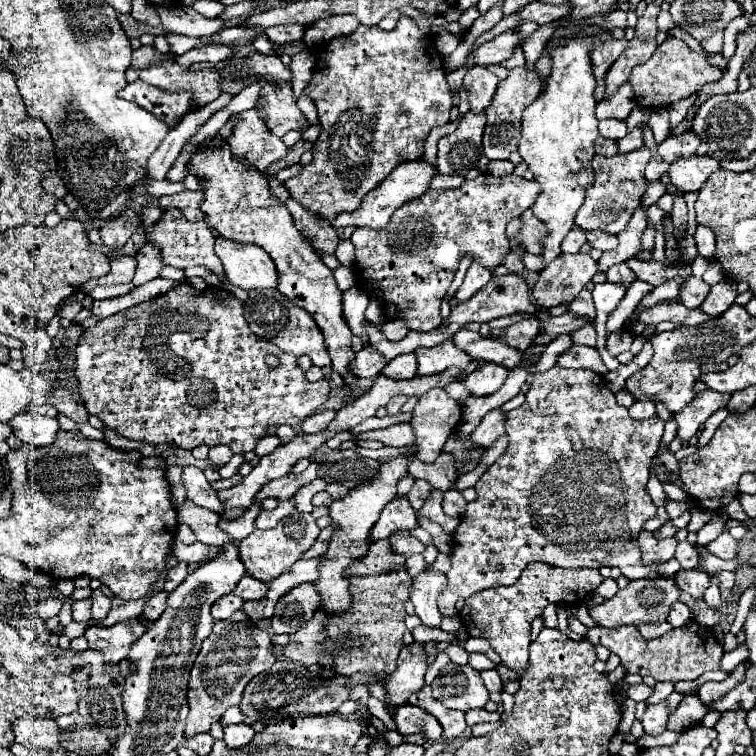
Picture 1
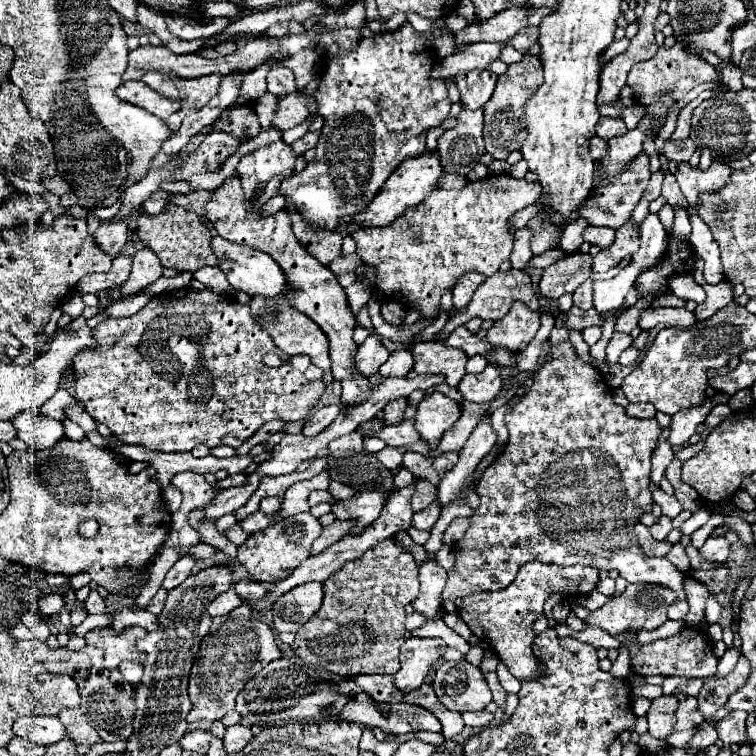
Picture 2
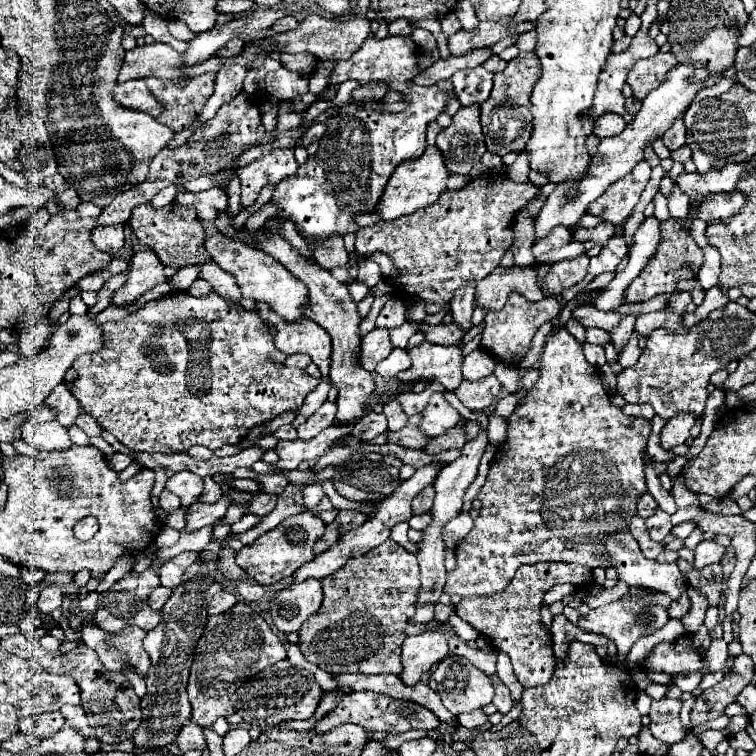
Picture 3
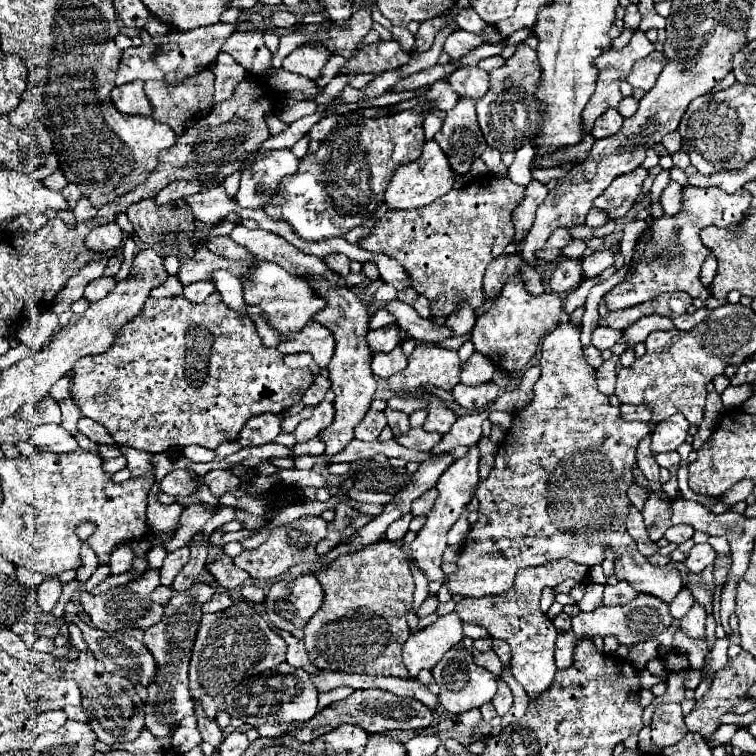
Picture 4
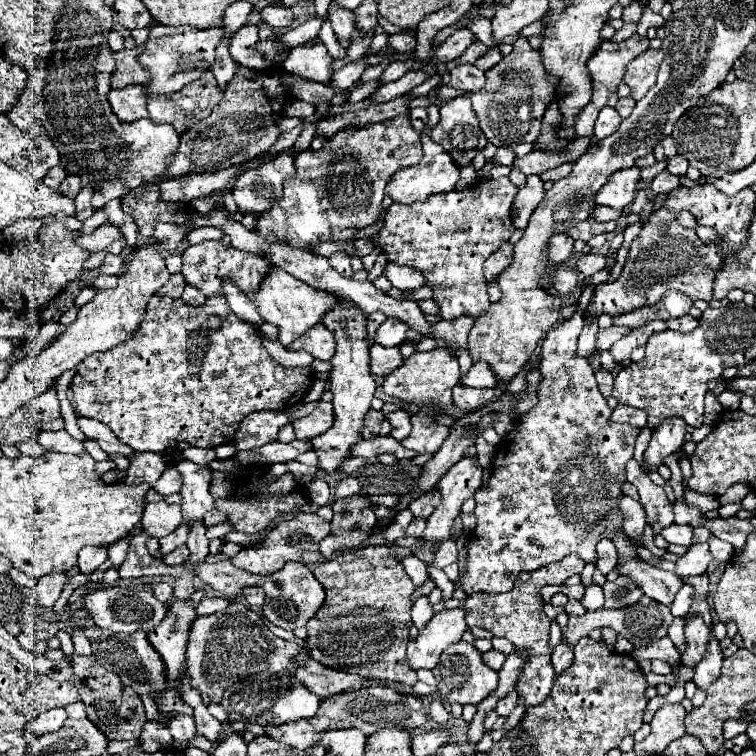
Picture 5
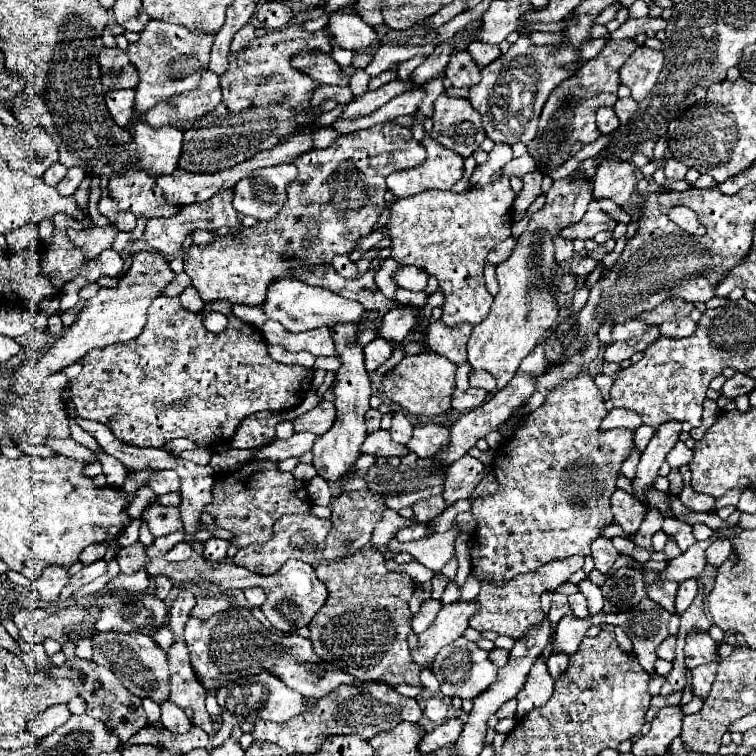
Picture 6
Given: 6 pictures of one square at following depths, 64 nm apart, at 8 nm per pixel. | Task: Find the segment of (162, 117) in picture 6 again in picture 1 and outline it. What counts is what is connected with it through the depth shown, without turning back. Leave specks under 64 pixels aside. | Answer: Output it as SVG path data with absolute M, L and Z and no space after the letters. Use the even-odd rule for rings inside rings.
M172 60L156 62L148 70L140 72L140 80L164 88L168 92L178 92L178 90L188 90L194 94L194 102L198 108L206 106L208 102L216 100L220 96L220 76L218 72L210 68L194 70L194 68L180 68Z

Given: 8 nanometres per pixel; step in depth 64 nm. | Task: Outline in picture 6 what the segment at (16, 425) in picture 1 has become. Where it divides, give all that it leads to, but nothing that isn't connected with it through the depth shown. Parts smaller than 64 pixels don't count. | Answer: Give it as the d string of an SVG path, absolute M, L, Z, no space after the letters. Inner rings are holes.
M48 438L46 446L50 446L56 454L64 454L68 458L76 458L76 460L82 460L82 462L88 462L88 464L96 462L94 454L86 446L74 442L72 438Z

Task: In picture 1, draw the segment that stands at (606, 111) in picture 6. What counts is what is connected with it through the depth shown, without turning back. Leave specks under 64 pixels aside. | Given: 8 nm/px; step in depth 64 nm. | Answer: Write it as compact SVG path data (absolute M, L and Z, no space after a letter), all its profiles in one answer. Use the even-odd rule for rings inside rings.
M600 120L598 128L600 128L600 136L612 138L612 140L620 140L628 132L624 120Z

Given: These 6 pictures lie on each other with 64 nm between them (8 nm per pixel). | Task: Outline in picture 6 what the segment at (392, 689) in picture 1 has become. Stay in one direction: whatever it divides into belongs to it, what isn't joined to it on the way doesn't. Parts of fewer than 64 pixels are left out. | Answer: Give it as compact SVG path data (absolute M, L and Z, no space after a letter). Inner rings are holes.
M452 602L448 606L442 606L430 628L418 634L418 648L410 650L412 660L418 666L428 668L434 662L440 648L464 634L464 630L468 628L468 618L478 608L480 604L476 602Z

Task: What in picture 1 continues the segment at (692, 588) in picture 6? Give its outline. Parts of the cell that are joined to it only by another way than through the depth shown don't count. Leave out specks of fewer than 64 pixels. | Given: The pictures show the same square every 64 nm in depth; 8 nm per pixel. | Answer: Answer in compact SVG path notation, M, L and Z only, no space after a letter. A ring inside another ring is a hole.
M676 602L676 604L672 606L672 610L670 610L670 614L668 614L666 620L668 620L672 626L684 626L686 622L690 622L690 618L692 618L692 614L690 614L688 606L686 606L684 602Z

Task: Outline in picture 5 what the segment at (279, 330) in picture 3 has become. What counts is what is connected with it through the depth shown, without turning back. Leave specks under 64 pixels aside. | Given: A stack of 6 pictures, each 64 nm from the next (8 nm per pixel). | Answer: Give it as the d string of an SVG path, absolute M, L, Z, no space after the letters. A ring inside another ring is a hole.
M318 324L318 328L310 328L304 336L296 338L292 344L286 346L288 350L306 350L316 360L328 362L334 352L334 336L324 328L324 324Z

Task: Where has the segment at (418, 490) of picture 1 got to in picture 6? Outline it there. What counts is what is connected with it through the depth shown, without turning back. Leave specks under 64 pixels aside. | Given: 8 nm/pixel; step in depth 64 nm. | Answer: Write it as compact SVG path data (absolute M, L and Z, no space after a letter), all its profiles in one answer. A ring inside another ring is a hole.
M432 496L432 498L426 498L426 500L420 500L420 502L414 502L412 504L412 510L414 510L414 518L420 520L420 522L428 522L428 520L434 520L436 516L440 516L444 512L444 498L442 496Z

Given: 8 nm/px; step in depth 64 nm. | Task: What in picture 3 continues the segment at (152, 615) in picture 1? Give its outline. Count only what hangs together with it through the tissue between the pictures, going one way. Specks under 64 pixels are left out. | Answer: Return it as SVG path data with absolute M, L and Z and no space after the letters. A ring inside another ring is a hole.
M158 586L158 588L150 594L148 602L150 602L152 610L160 610L160 608L166 604L166 600L168 600L168 598L170 598L170 590L168 590L168 588L164 588L164 586Z

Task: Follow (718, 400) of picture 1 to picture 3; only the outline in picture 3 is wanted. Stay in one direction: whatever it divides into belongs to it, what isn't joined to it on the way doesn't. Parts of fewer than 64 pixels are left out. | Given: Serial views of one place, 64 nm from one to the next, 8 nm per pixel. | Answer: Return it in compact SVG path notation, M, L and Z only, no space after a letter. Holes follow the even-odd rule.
M680 412L668 420L660 434L660 446L662 448L674 448L678 444L684 444L690 438L690 430L696 424L696 416L690 412Z

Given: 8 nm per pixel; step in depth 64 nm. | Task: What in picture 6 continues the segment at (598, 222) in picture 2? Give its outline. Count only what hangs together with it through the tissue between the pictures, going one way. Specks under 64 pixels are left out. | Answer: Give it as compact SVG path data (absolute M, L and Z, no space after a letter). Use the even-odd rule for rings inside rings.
M604 160L594 176L594 198L608 198L616 206L626 206L636 188L636 166L632 162Z

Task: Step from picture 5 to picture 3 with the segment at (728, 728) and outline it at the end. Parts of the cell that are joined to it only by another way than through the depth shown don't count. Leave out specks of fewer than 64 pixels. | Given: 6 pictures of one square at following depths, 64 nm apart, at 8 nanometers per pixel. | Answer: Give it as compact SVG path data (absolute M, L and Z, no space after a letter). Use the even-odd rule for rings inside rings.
M706 730L706 732L702 732L698 738L700 738L700 742L702 742L706 748L716 748L716 744L722 742L726 736L724 736L722 730Z

